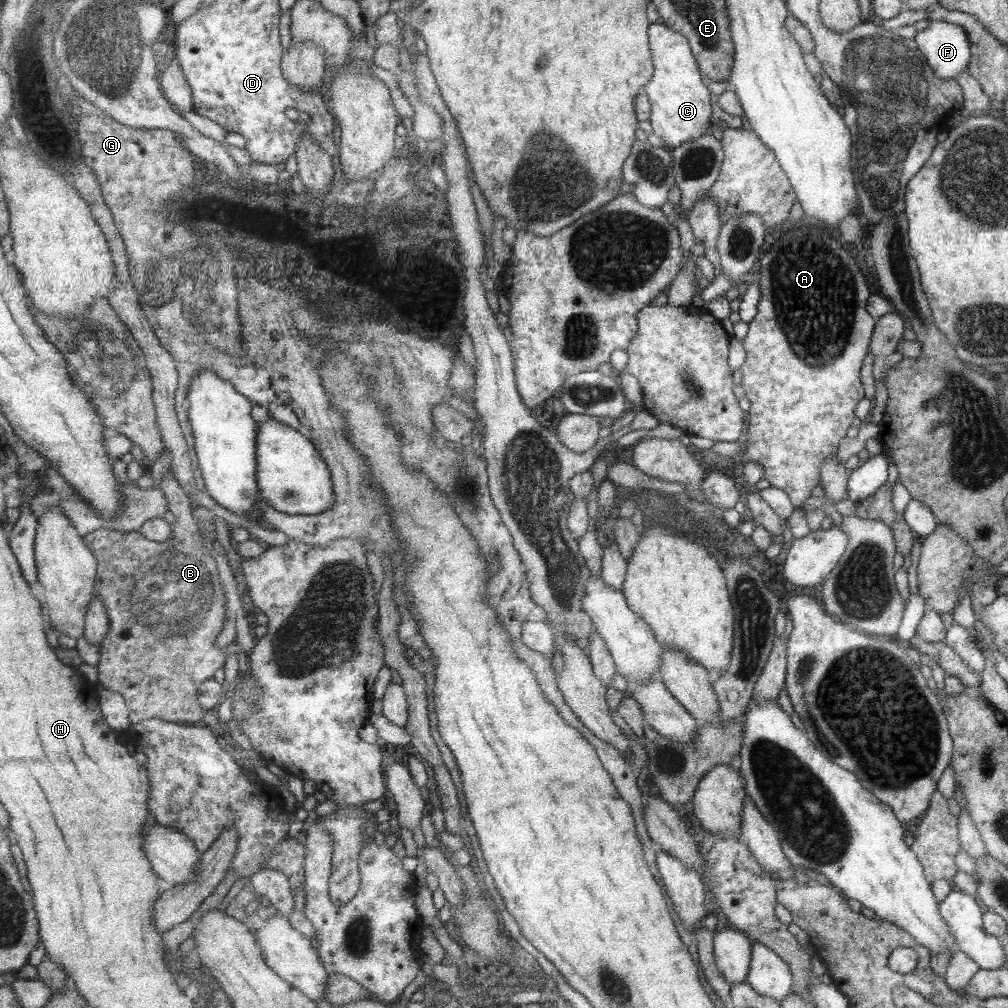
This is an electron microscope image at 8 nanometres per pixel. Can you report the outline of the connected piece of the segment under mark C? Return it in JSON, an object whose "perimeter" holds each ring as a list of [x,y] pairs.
{"perimeter":[[[649,23],[648,33],[649,48],[652,51],[652,64],[655,66],[652,79],[643,88],[650,104],[648,121],[652,133],[660,138],[660,142],[665,147],[670,147],[672,150],[680,144],[699,138],[701,134],[706,134],[705,130],[707,130],[707,126],[710,126],[711,108],[709,108],[709,104],[711,104],[711,96],[709,96],[709,90],[701,82],[700,70],[697,70],[697,64],[693,60],[694,53],[689,52],[689,46],[687,46],[688,39],[682,33],[670,29],[665,24]]]}

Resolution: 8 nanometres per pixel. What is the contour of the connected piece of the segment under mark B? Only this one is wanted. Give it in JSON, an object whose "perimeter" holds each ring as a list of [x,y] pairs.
{"perimeter":[[[171,468],[160,479],[160,489],[168,498],[170,511],[175,516],[173,538],[160,542],[149,540],[140,530],[125,532],[110,531],[109,528],[84,536],[85,544],[98,560],[94,598],[96,595],[104,600],[110,618],[110,629],[103,641],[101,662],[97,667],[99,684],[124,698],[129,708],[129,721],[133,724],[152,718],[173,723],[201,720],[206,711],[194,704],[197,690],[203,682],[213,679],[217,670],[223,669],[227,656],[226,652],[215,647],[227,618],[227,607],[215,560],[201,543],[201,535],[205,532],[196,523],[188,492],[173,477]]]}

